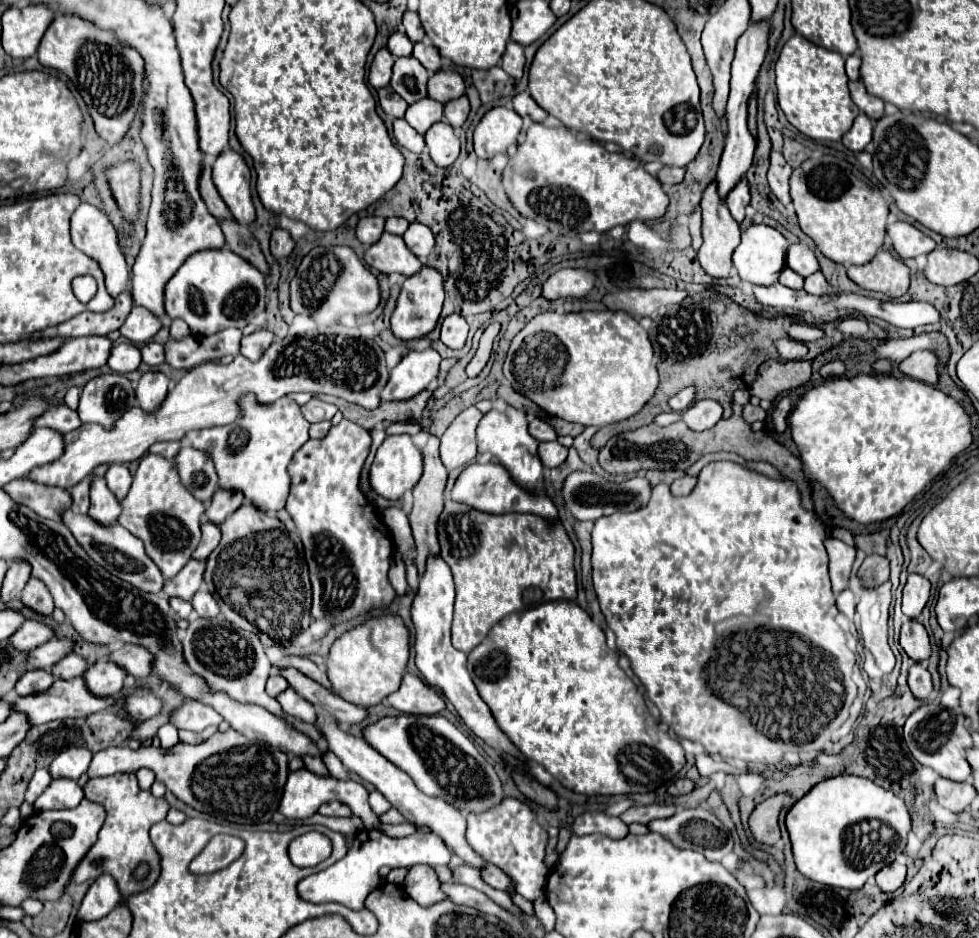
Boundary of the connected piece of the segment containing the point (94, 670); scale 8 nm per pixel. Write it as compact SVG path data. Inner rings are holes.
M97 661L85 671L83 679L85 679L89 691L93 691L95 695L115 695L123 689L127 675L115 663Z

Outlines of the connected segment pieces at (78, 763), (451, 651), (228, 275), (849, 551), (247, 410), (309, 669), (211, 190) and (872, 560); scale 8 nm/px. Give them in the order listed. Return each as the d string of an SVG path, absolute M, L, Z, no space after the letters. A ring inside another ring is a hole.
M69 747L65 751L61 751L49 771L51 771L51 777L57 779L57 777L69 777L69 779L79 779L87 769L89 769L89 761L93 759L93 753L85 747Z
M431 557L427 561L427 569L425 569L423 577L419 579L419 591L417 591L417 597L415 597L413 607L411 607L411 617L413 617L413 625L415 625L415 651L417 651L415 661L417 661L417 667L429 685L441 689L447 695L447 699L453 703L453 707L457 709L457 713L461 715L465 725L477 737L481 737L487 745L491 745L497 751L505 751L505 753L511 753L519 759L525 759L521 755L521 751L497 727L489 707L479 697L479 693L471 681L471 675L467 671L467 655L457 651L451 645L453 603L455 603L455 587L453 587L451 571L441 557L435 557L435 559Z
M227 249L191 255L165 287L167 317L183 319L193 335L213 335L227 327L243 329L265 307L265 279L243 257Z
M829 537L825 539L825 549L829 553L829 575L833 583L833 593L839 595L847 587L851 565L855 561L855 547L849 547L843 541Z
M253 395L241 399L241 419L225 427L209 427L201 431L189 431L185 439L213 457L219 487L239 489L245 499L255 503L261 511L275 515L285 507L289 495L287 465L293 453L309 439L309 423L303 419L299 405L291 399L277 399L271 405L257 403Z
M285 657L279 665L275 665L275 667L295 667L295 669L299 669L301 673L305 673L307 677L311 677L311 679L315 679L317 683L321 683L325 689L329 689L331 691L331 683L329 683L329 679L327 679L327 673L323 673L313 661L309 661L309 659L301 659L301 657Z
M205 163L203 171L201 171L201 179L199 179L199 193L207 205L207 209L217 217L217 219L233 219L227 205L223 203L221 195L217 193L213 181L211 181L211 167Z
M867 555L859 567L859 579L863 587L879 587L889 579L889 561L881 555Z

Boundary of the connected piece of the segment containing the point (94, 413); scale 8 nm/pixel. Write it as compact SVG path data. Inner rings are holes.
M107 373L91 379L79 399L81 423L97 423L109 431L113 423L135 405L135 391L125 375Z

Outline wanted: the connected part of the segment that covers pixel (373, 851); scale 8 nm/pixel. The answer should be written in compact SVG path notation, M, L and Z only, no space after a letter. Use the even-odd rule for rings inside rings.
M377 829L361 831L361 833L357 833L353 847L341 861L337 861L335 865L323 869L319 873L313 873L313 875L301 879L297 885L297 893L301 899L305 899L309 903L341 903L353 911L359 911L361 907L365 907L367 895L379 885L381 867L393 865L391 859L397 859L395 863L399 867L409 867L409 865L419 865L419 863L437 867L437 865L449 865L451 853L445 847L445 843L441 841L441 837L437 837L435 833L391 839Z

